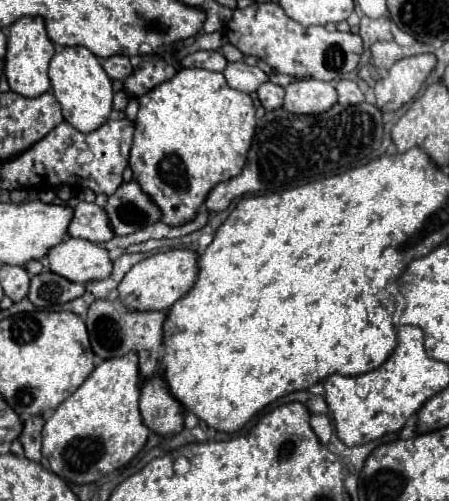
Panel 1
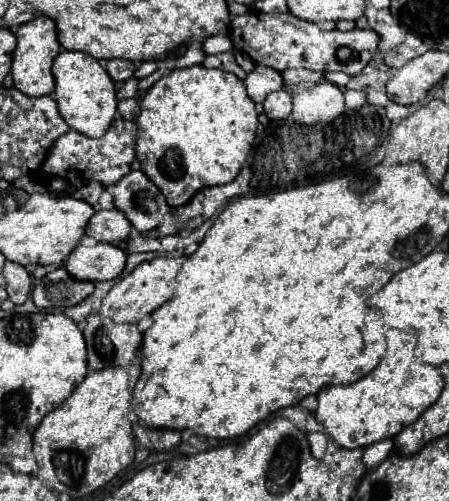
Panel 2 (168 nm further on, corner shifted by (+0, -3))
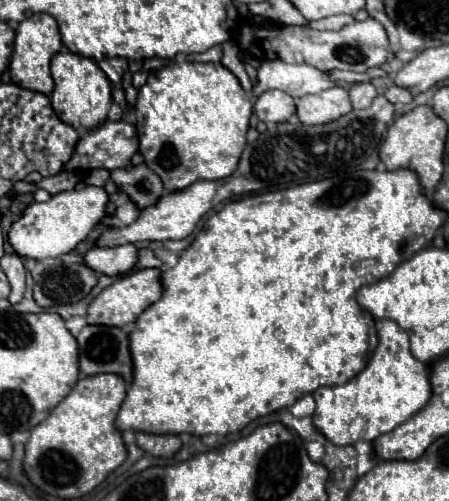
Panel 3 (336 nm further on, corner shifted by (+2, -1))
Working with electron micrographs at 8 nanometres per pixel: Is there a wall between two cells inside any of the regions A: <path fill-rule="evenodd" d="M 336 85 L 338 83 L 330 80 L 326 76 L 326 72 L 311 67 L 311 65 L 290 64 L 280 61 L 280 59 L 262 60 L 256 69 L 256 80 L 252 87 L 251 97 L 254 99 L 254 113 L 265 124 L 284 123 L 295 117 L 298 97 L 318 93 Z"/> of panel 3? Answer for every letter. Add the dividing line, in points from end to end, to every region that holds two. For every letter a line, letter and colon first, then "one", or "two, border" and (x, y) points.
A: two, border (254, 99), (265, 90), (276, 88), (283, 90), (295, 100)

